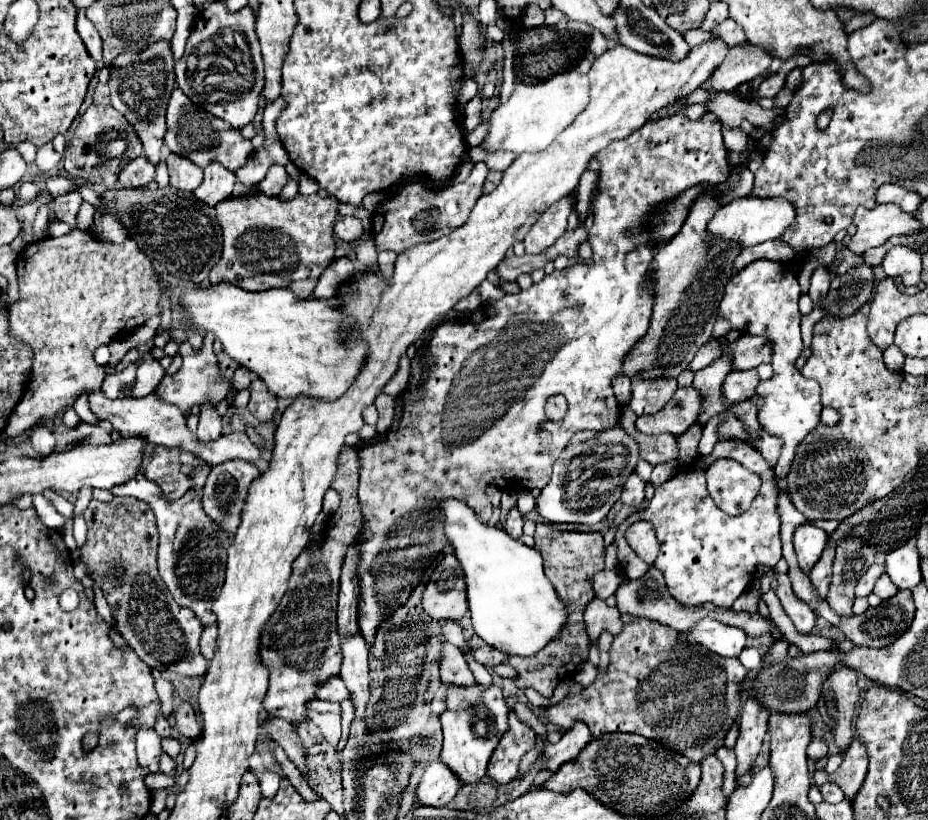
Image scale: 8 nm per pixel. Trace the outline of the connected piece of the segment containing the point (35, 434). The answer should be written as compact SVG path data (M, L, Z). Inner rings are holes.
M41 423L31 429L31 435L27 437L27 445L33 447L41 457L45 457L45 455L55 451L55 439L53 439L51 431Z

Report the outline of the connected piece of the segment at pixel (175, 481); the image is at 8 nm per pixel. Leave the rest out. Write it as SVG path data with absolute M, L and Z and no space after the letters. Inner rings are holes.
M155 447L151 461L143 475L157 483L167 501L177 501L189 491L189 479L180 471L179 449L177 447Z

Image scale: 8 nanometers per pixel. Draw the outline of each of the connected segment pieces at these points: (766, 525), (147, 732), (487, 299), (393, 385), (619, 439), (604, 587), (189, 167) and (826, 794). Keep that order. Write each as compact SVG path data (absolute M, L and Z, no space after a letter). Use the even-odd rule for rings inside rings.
M729 439L729 441L719 441L719 443L715 445L715 449L713 449L713 453L711 453L711 455L707 455L707 457L699 457L699 459L697 459L697 461L695 461L693 465L691 465L689 469L683 469L683 471L679 471L677 475L673 475L673 477L671 477L669 481L665 481L663 485L655 487L655 495L653 495L653 499L649 501L649 507L647 507L647 511L643 511L643 513L635 513L635 515L631 515L629 519L625 519L625 521L621 523L621 527L617 529L617 535L615 535L615 545L617 545L617 551L619 551L619 567L621 567L621 571L623 571L623 575L625 575L627 579L637 579L637 577L641 577L641 575L643 575L643 573L645 573L645 571L649 569L649 565L647 565L647 563L643 563L643 559L641 559L641 557L639 557L639 555L637 555L637 553L635 553L635 551L633 551L633 549L629 547L629 543L625 541L625 529L627 529L627 527L629 527L631 523L635 523L635 521L649 521L649 523L653 525L653 529L655 529L655 535L657 535L657 539L659 539L659 545L661 545L661 551L659 551L659 555L657 555L657 559L655 559L655 563L653 563L653 565L655 565L655 567L657 567L659 571L663 571L663 575L665 575L665 583L667 583L667 589L669 589L669 593L673 595L673 599L677 599L677 601L679 601L681 605L703 605L703 603L713 603L713 605L717 605L717 607L731 607L731 605L733 605L733 601L735 601L735 599L737 599L737 597L739 597L739 595L741 595L741 593L743 593L743 591L745 591L745 589L749 587L749 583L751 583L751 579L753 579L753 573L755 573L755 567L757 567L759 563L765 563L765 565L769 565L769 567L775 567L775 563L777 563L777 561L781 559L781 541L779 541L779 517L777 517L777 511L775 511L775 501L777 501L777 491L775 491L775 485L773 485L773 471L771 471L771 467L767 465L767 461L765 461L765 459L763 459L763 457L761 457L761 455L759 455L759 453L757 453L757 451L755 451L755 449L753 449L753 447L749 445L749 443L747 443L747 441L739 441L739 439ZM721 457L729 457L729 459L735 459L735 461L739 461L741 465L747 465L747 469L755 471L755 473L757 473L757 475L761 477L761 481L763 481L763 483L761 483L761 489L759 489L759 495L757 495L757 499L753 501L753 505L751 505L751 507L747 509L747 513L743 513L743 515L737 515L737 517L731 517L731 515L723 513L723 511L721 511L721 509L719 509L719 507L717 507L717 505L713 503L713 499L709 497L709 493L707 493L707 487L705 487L705 471L703 471L701 467L693 467L693 465L711 465L711 463L713 463L713 459L721 459Z
M139 729L135 735L135 743L139 765L145 769L145 773L157 773L161 755L161 737L155 733L155 729Z
M488 279L480 284L480 294L485 304L493 304L506 295L499 286L492 284Z
M403 357L401 359L401 365L399 365L399 371L397 371L397 375L385 385L385 393L389 393L389 395L393 395L393 397L397 397L399 393L403 393L405 391L405 387L407 387L407 383L409 383L409 357Z
M619 423L613 429L579 431L555 461L551 481L535 501L537 511L549 523L599 523L621 497L621 487L635 471L637 461L639 445Z
M603 569L593 577L593 589L597 597L609 597L617 591L619 587L619 575L611 569Z
M169 153L167 157L167 167L169 167L169 177L171 177L171 187L175 189L185 189L185 191L195 191L201 181L203 181L203 169L193 165L187 157L173 155Z
M823 783L819 789L821 789L821 795L823 795L823 799L827 803L843 801L843 791L841 791L841 787L837 783Z

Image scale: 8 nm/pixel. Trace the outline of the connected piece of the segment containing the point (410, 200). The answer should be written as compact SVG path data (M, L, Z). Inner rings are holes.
M477 163L471 175L459 185L433 185L425 181L411 181L407 183L401 193L393 199L381 203L373 213L373 235L379 251L395 251L400 254L403 249L413 245L435 241L447 235L451 229L463 225L481 195L481 187L487 175L485 163ZM433 185L433 187L431 187Z

